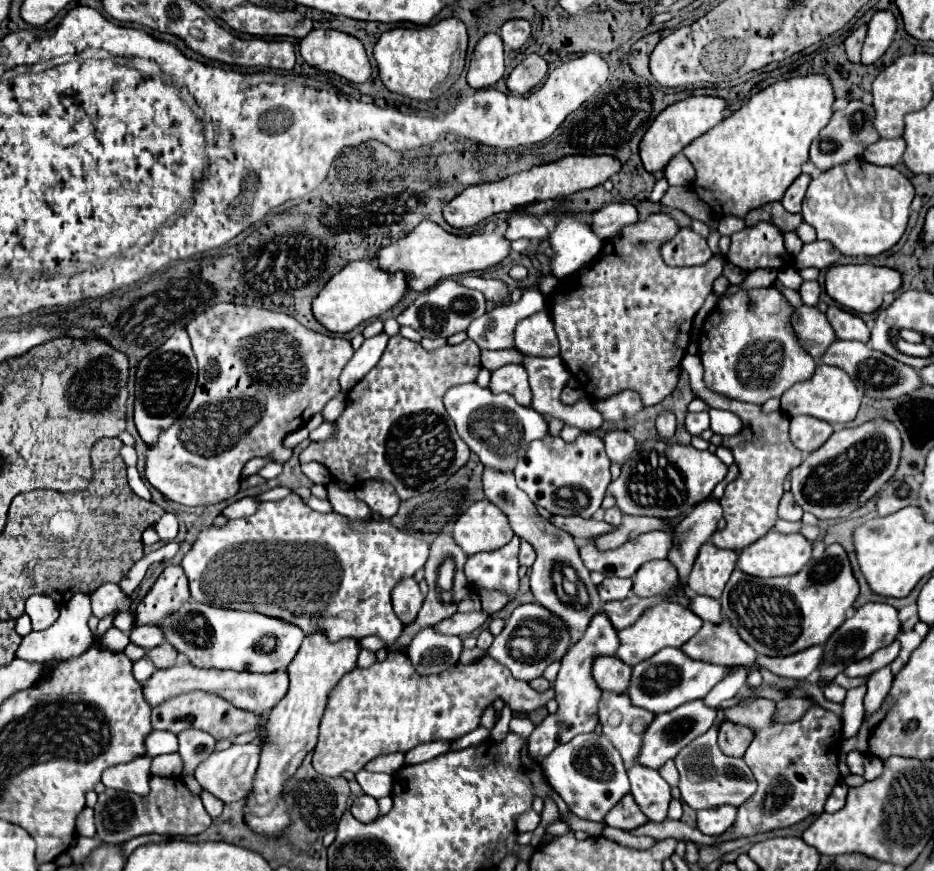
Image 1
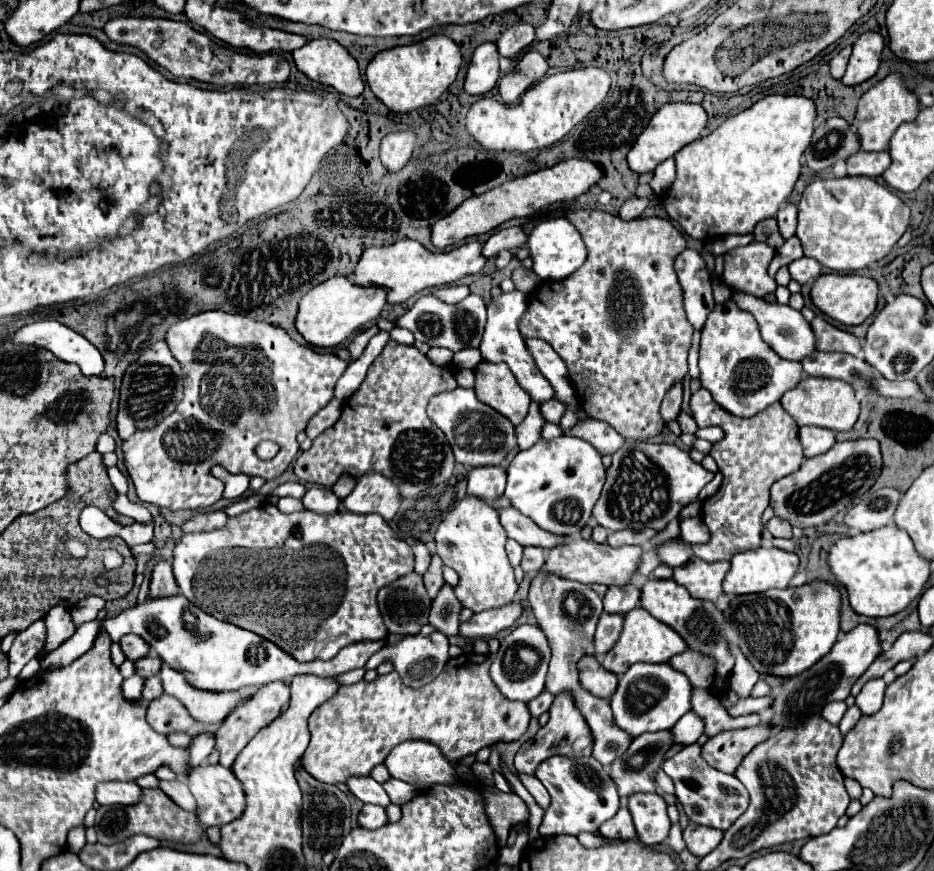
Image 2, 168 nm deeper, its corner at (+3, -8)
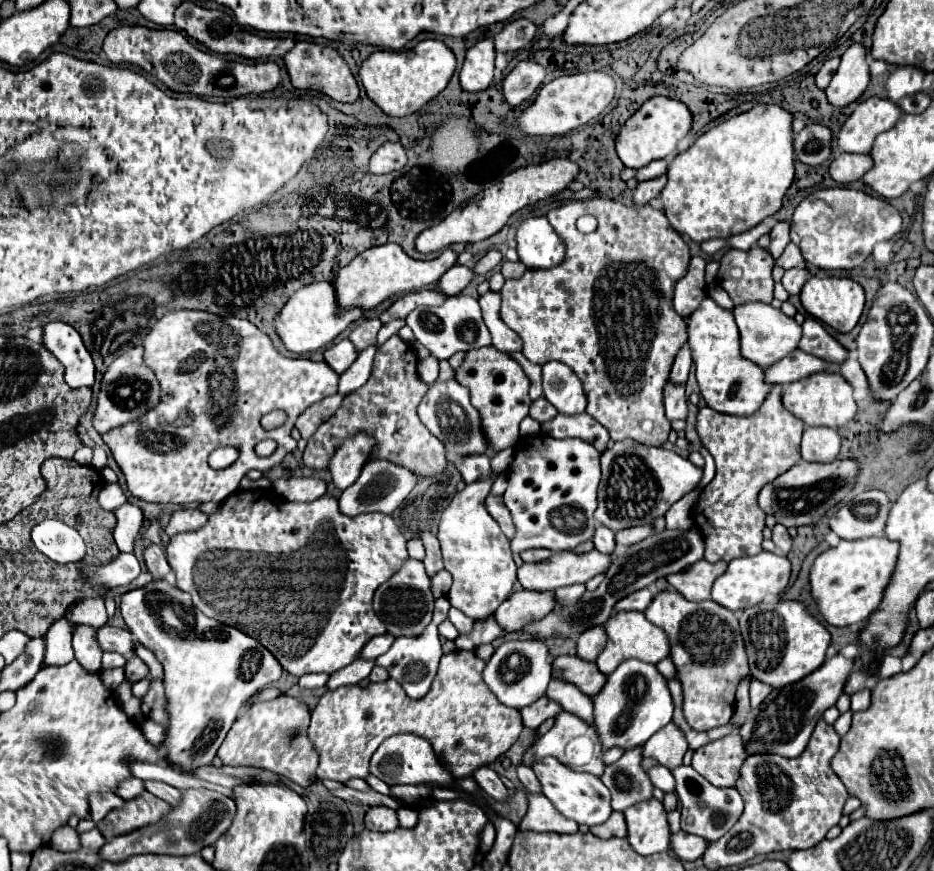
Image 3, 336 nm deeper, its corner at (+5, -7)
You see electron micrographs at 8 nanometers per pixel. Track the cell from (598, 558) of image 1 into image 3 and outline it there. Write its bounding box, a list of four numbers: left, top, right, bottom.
[517,550,613,590]

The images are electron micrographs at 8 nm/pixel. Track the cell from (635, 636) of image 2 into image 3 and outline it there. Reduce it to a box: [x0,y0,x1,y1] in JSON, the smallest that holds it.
[595,612,671,674]

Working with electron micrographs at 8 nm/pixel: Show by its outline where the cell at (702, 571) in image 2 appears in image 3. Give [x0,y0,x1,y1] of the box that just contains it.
[667,560,727,602]

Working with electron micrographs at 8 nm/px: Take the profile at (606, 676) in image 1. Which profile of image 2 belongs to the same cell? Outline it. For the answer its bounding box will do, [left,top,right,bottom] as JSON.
[577,655,617,699]

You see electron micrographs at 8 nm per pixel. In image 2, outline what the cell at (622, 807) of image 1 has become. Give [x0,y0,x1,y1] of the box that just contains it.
[599,807,635,839]

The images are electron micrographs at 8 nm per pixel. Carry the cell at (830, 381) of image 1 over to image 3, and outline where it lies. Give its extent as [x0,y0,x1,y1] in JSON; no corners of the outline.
[783,372,857,428]

